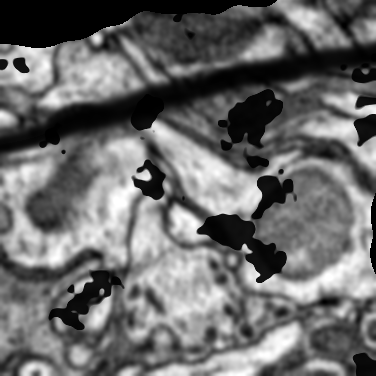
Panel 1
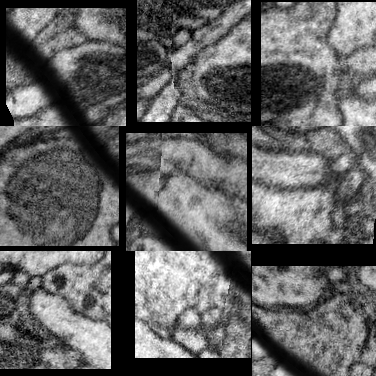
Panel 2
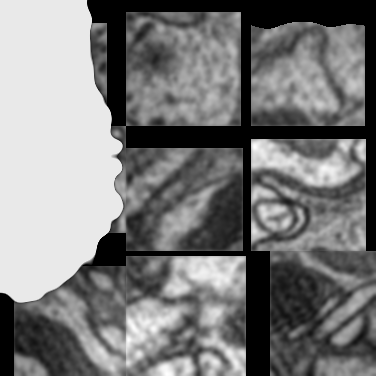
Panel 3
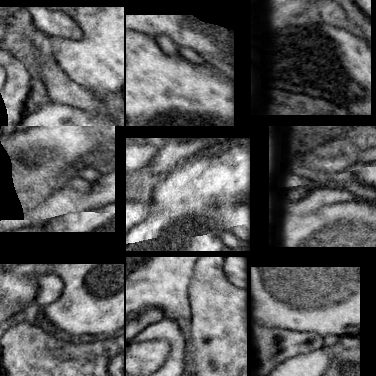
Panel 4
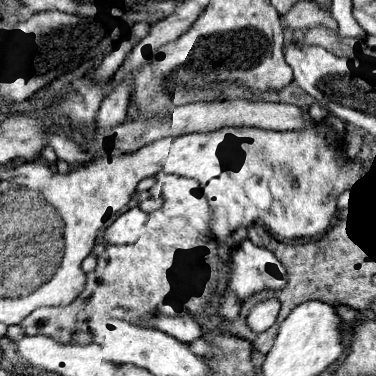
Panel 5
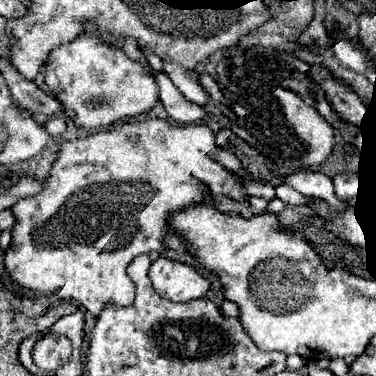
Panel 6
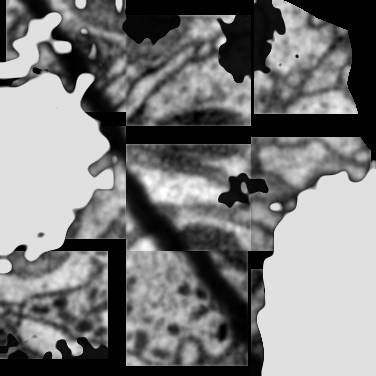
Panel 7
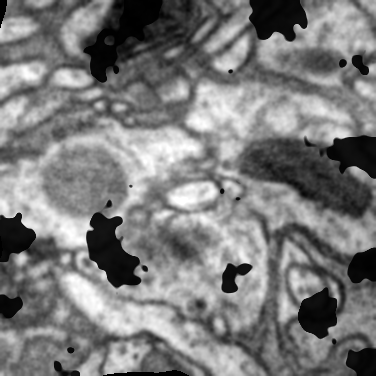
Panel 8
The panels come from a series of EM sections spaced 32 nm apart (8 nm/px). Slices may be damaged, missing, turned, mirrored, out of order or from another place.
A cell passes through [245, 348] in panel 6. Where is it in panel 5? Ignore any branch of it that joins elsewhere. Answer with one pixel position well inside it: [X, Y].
[138, 256]

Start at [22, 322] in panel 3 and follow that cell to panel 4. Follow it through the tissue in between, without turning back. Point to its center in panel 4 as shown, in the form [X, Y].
[197, 220]

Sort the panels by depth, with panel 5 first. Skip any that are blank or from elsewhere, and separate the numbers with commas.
5, 2, 1, 7, 4, 3, 8, 6

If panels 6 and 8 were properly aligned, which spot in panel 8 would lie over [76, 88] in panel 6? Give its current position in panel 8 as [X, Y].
[345, 50]

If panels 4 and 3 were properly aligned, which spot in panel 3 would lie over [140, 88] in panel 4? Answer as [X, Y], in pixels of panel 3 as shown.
[312, 85]

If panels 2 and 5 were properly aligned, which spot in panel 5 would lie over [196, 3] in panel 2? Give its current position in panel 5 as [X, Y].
[146, 0]

